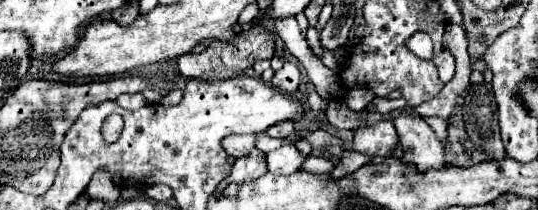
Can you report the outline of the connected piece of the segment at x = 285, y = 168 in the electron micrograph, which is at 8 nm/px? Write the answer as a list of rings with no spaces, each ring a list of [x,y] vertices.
[[[287,143],[271,153],[267,153],[267,167],[275,175],[291,175],[297,173],[307,157],[299,153],[293,143]]]

